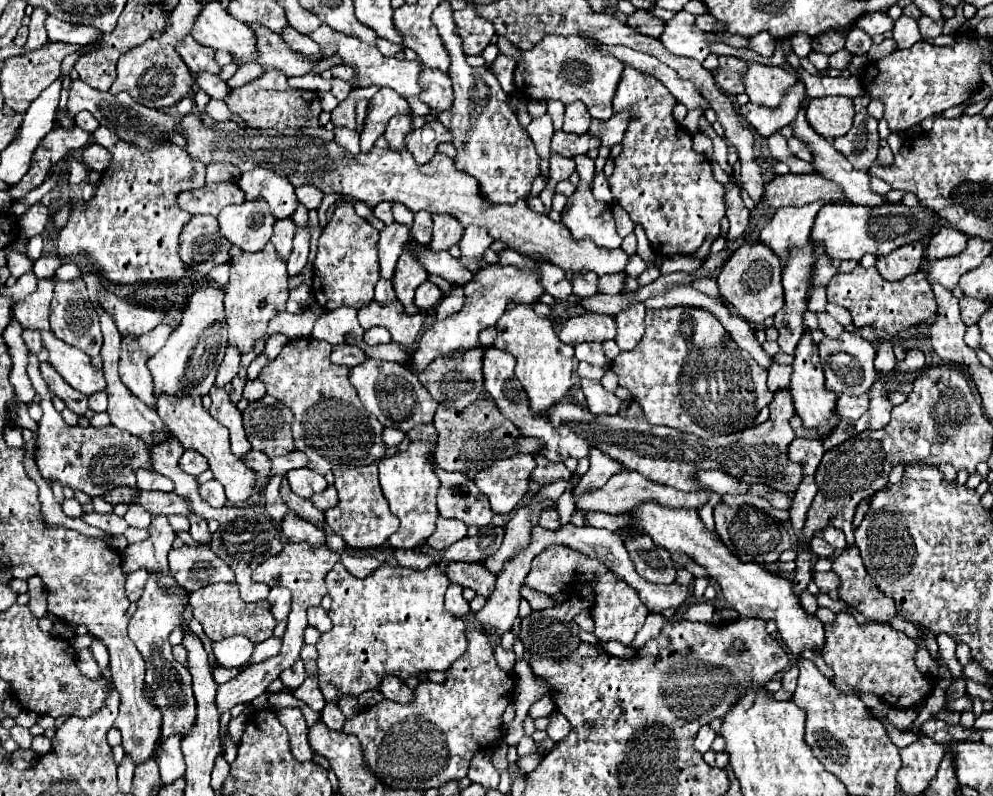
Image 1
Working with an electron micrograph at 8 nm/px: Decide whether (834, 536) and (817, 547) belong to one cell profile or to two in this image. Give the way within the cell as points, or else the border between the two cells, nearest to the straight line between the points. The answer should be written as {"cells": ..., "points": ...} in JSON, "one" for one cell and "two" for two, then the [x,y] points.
{"cells":"two","points":[[821,535],[823,536],[823,539],[825,539],[825,541],[837,553]]}

